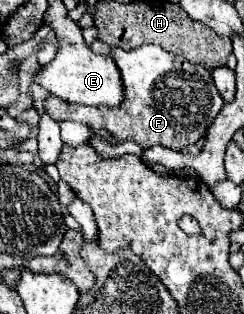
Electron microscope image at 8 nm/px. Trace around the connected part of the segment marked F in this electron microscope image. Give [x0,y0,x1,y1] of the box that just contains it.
[44,44,224,150]

